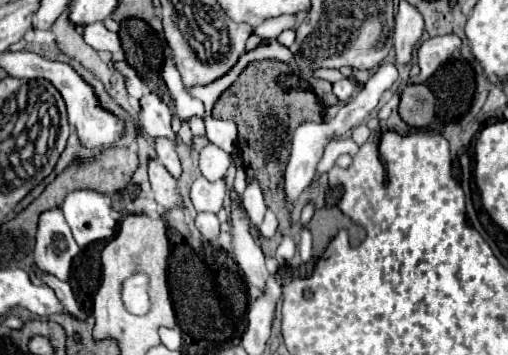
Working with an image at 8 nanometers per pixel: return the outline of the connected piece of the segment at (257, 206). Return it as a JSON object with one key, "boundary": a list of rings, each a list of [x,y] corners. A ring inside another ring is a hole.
{"boundary":[[[253,177],[247,187],[245,187],[245,193],[243,193],[243,205],[253,221],[255,227],[261,225],[263,221],[263,215],[265,215],[265,201],[263,201],[263,191],[261,191],[261,183]]]}

